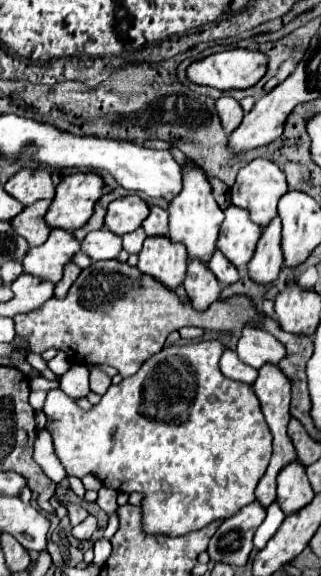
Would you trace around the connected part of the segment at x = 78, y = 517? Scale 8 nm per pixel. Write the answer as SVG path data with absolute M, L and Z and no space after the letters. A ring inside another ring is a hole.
M68 504L68 516L70 516L70 526L76 526L88 516L88 512L78 504Z

